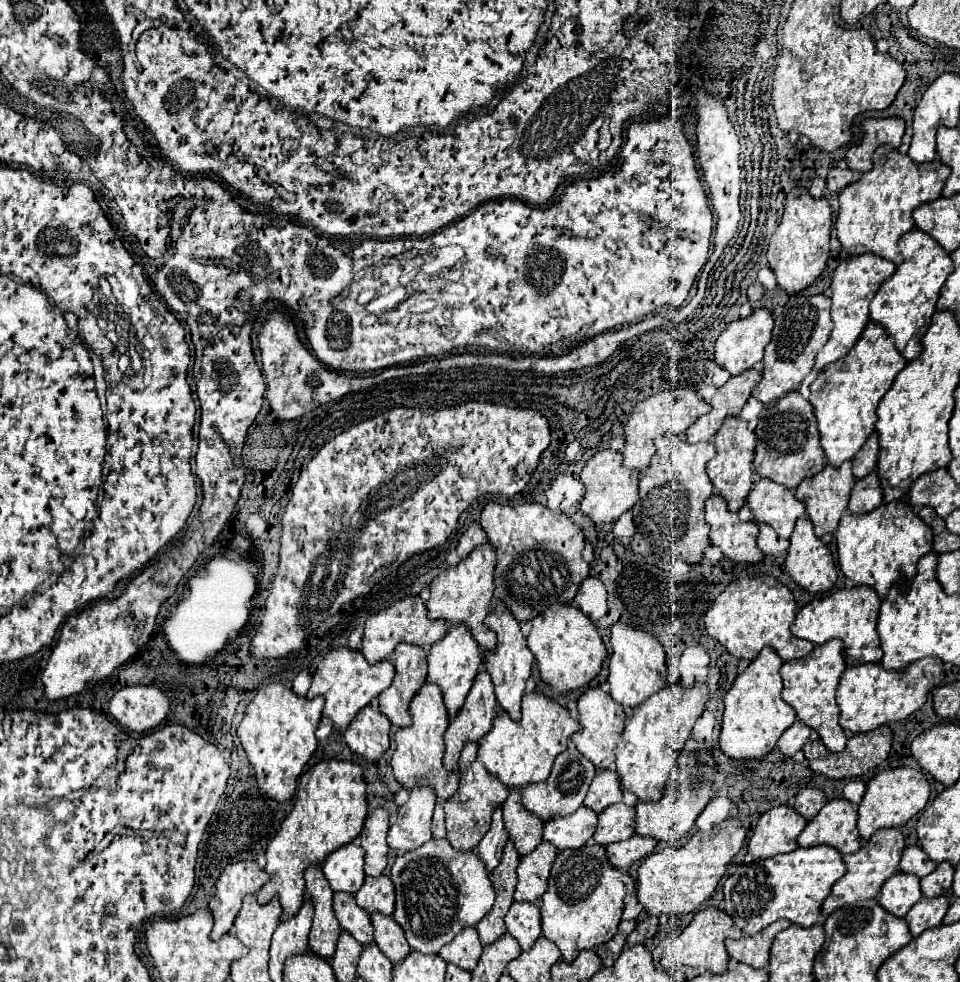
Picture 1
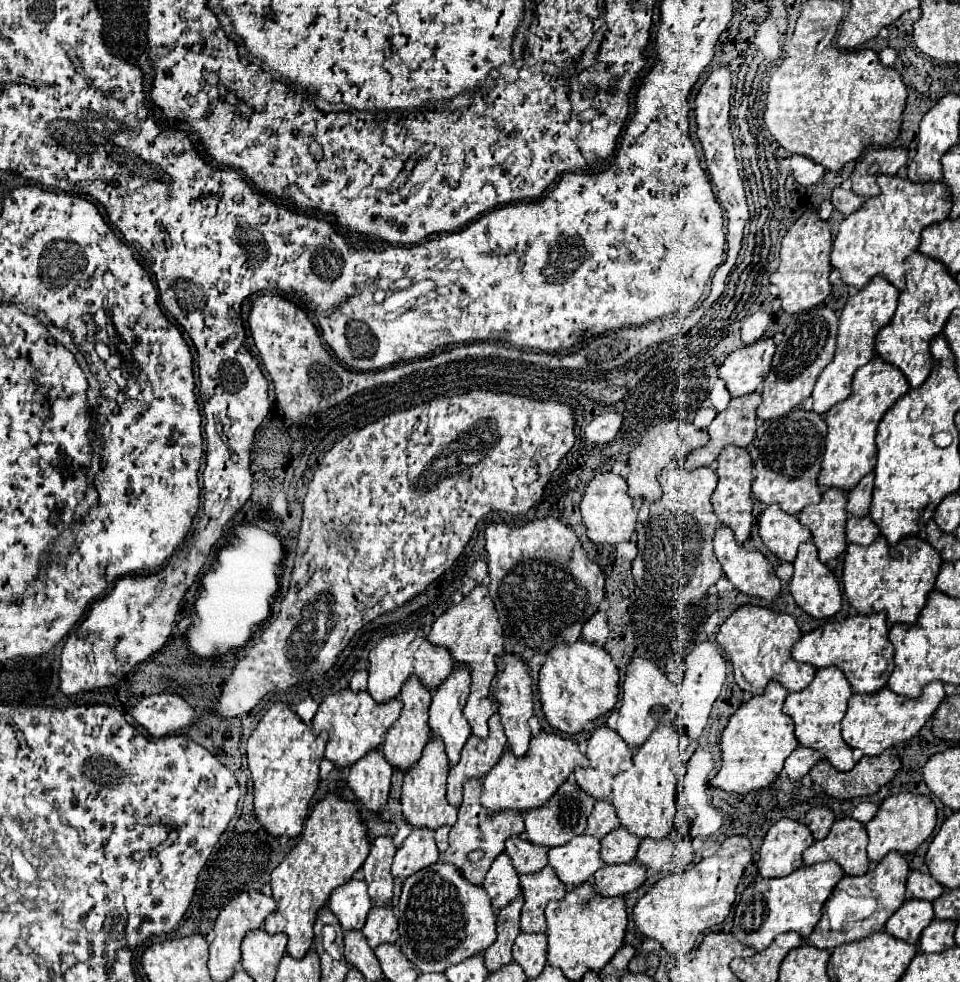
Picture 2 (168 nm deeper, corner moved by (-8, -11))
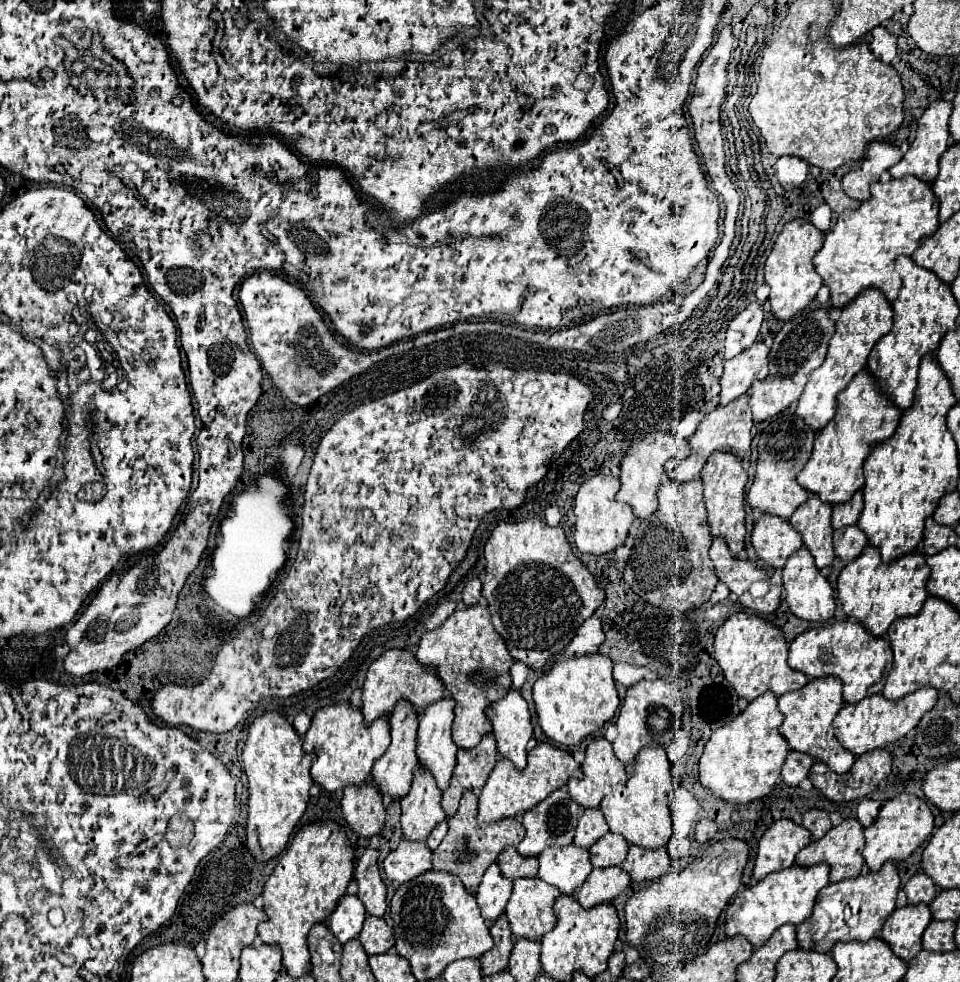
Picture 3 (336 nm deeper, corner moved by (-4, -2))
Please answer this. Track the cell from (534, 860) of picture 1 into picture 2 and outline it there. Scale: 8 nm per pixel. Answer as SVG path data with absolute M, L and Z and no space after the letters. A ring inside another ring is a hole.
M550 866L542 868L538 874L520 876L520 886L524 894L520 930L528 934L546 932L544 908L550 900L560 900L566 894L566 886L554 878L554 870L550 870Z

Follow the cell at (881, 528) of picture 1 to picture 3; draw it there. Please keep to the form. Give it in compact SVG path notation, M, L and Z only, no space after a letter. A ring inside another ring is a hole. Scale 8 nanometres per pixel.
M870 545L842 569L838 577L838 599L850 619L862 621L872 635L884 635L896 617L916 615L922 609L928 597L928 577L930 565L926 563L926 555L912 551L896 561L882 563L880 553L876 553L876 549Z

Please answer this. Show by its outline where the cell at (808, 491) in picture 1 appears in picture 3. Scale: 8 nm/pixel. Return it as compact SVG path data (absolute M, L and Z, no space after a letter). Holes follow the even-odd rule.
M814 493L790 517L792 527L802 535L804 545L812 551L818 569L830 565L836 559L832 549L834 527L830 523L830 517L832 505L820 501L820 497Z

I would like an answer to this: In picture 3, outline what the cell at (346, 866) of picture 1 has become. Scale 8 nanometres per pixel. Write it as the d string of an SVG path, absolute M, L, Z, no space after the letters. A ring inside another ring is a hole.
M344 895L338 899L336 909L330 913L328 927L336 935L340 943L346 943L348 939L358 937L362 925L364 925L366 909L358 901L356 895Z

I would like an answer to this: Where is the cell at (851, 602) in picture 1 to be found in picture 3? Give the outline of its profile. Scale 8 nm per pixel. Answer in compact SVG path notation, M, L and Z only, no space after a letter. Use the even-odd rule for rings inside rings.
M842 621L834 625L814 627L798 635L788 653L788 663L810 677L840 677L844 683L844 701L856 703L868 695L880 693L888 671L892 667L892 649L886 637L870 635L870 631L858 621Z

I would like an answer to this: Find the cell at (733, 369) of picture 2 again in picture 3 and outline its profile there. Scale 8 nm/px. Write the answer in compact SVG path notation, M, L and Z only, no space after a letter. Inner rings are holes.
M756 341L750 349L724 361L724 375L720 377L720 405L744 395L752 381L768 377L768 351L770 349L762 341Z

